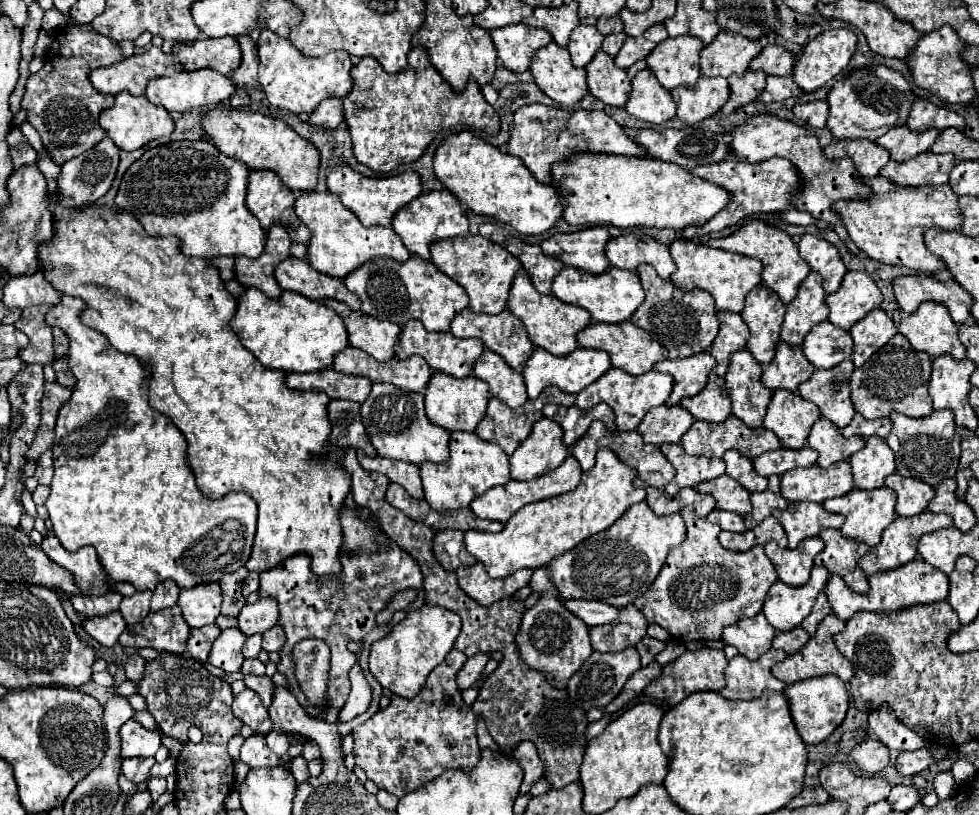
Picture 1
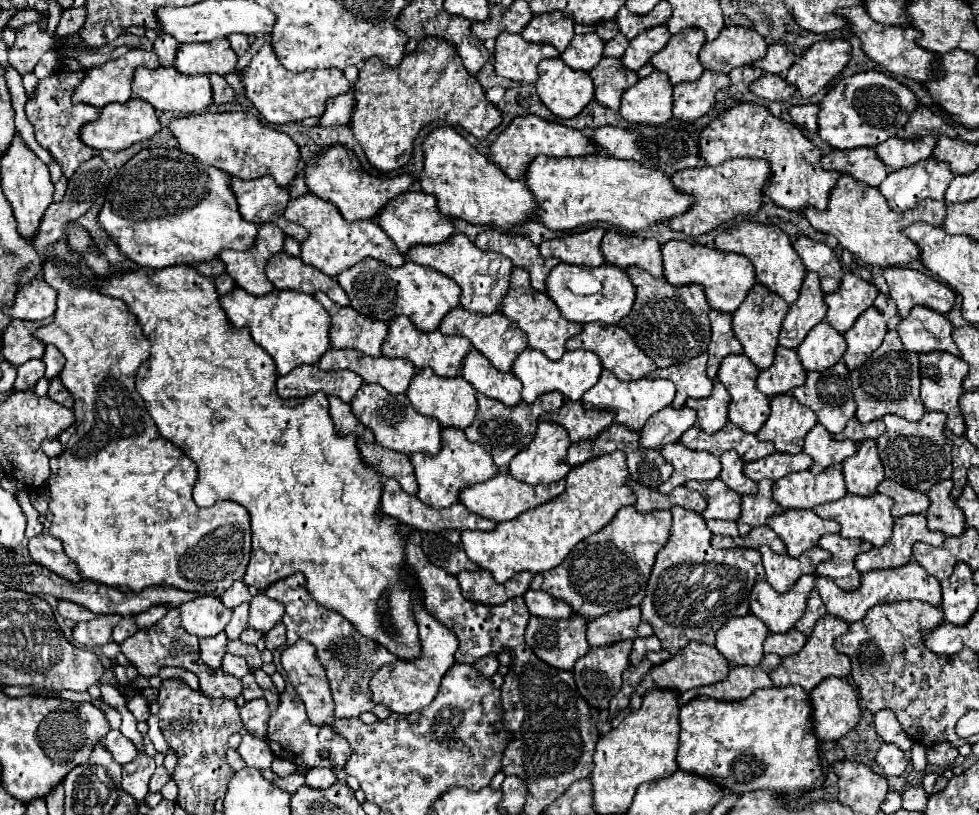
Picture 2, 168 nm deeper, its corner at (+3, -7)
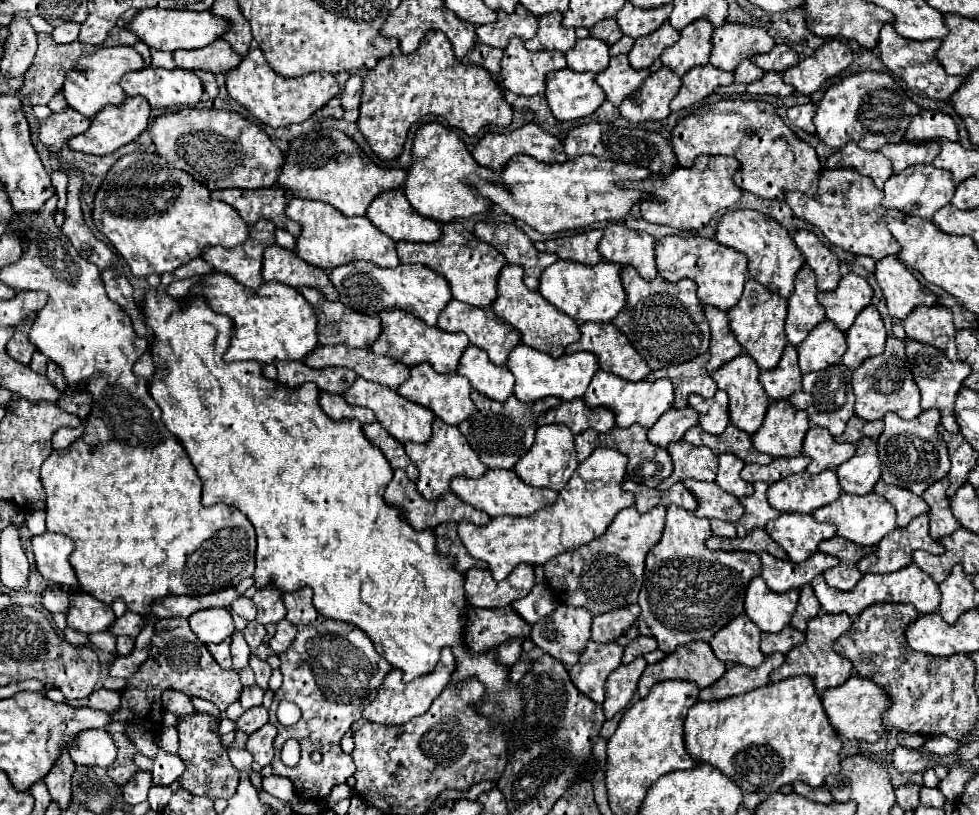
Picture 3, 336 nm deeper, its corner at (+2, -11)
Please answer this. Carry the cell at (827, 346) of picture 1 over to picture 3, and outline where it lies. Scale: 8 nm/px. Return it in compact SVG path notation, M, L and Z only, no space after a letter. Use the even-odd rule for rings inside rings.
M822 320L798 346L798 364L802 374L818 372L830 364L840 362L846 352L844 332L834 326L830 320Z

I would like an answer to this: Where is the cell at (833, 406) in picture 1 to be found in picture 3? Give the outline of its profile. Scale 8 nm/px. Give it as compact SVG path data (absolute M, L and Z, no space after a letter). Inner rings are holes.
M834 364L826 370L804 374L802 390L790 396L790 404L798 410L804 410L812 424L826 428L832 436L840 436L846 428L846 422L854 416L854 392L850 380L852 372L844 364Z

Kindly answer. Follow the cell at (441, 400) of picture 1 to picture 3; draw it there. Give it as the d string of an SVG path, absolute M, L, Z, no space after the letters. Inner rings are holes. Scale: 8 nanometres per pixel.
M422 362L422 364L410 368L410 378L404 384L400 384L396 392L400 396L412 400L412 402L418 402L418 404L426 406L440 420L458 426L458 422L466 420L474 412L474 402L470 400L470 390L472 390L472 386L470 386L470 382L464 376L460 376L456 372L438 374L428 362Z

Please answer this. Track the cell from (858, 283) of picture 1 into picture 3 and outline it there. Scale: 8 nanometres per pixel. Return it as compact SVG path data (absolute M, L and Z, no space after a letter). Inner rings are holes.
M856 274L842 276L836 290L818 292L818 302L824 306L826 318L832 320L842 332L846 332L854 324L862 308L870 304L870 298L870 284Z

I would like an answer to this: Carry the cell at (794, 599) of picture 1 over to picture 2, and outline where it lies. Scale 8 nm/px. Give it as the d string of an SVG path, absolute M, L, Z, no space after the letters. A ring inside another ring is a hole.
M815 574L801 576L785 594L773 590L767 580L757 582L749 596L751 614L763 620L771 632L785 634L805 614L809 594L815 588L815 578Z

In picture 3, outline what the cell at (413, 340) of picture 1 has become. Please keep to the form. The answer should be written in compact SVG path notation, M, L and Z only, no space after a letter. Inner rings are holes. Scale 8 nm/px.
M392 308L392 310L382 310L380 314L380 320L382 320L382 330L380 330L380 336L370 342L370 350L376 352L376 354L384 354L384 356L390 356L406 366L416 366L420 362L430 362L432 368L436 372L454 372L458 362L460 362L460 356L462 352L468 348L468 338L466 334L462 332L444 332L440 330L438 326L426 326L426 322L420 322L420 318L404 312L404 310L398 310L398 308Z

